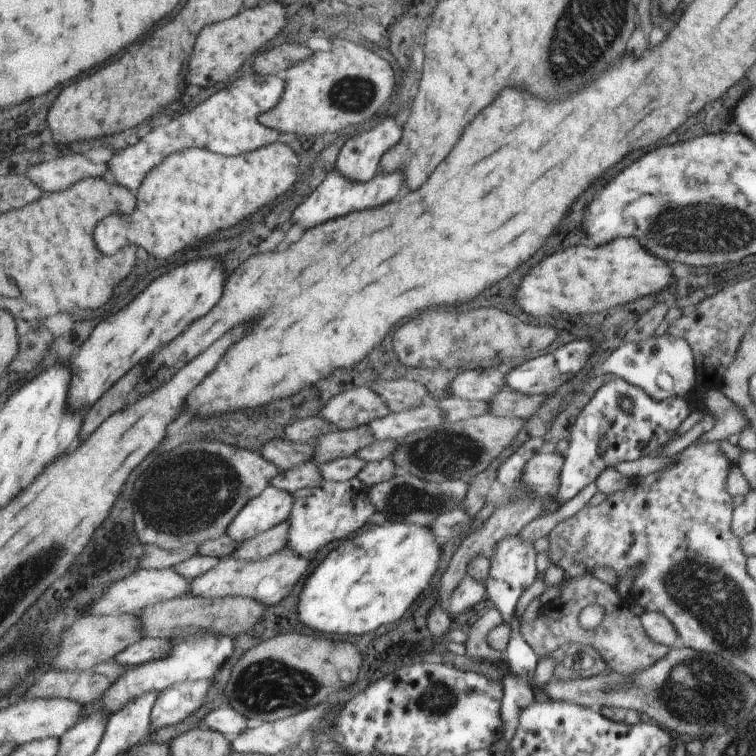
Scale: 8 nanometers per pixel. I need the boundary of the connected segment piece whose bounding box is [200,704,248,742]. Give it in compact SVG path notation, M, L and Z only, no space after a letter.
M224 704L221 707L216 707L201 720L200 726L210 727L212 730L221 732L232 742L247 729L246 722L248 719L241 715L241 712L238 712L230 704Z

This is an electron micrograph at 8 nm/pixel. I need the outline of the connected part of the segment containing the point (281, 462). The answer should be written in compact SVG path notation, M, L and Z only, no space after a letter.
M279 435L264 445L261 455L268 462L288 470L312 462L314 453L311 443L294 442Z

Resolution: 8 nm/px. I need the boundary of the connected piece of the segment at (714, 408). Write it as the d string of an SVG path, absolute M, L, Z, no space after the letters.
M713 390L705 399L705 407L714 416L716 423L711 430L700 435L693 444L702 445L713 441L726 440L739 435L749 424L749 420L737 409L737 406L722 392Z

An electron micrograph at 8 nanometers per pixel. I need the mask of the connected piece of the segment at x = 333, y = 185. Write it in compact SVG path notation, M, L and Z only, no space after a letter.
M330 169L325 180L321 185L317 186L307 199L300 202L291 216L291 221L299 225L306 232L315 226L323 225L332 219L349 215L350 213L358 213L368 208L376 208L376 206L384 206L388 202L396 202L398 192L402 188L403 173L392 173L382 175L380 172L367 183L353 183L345 176L342 176L336 169Z

